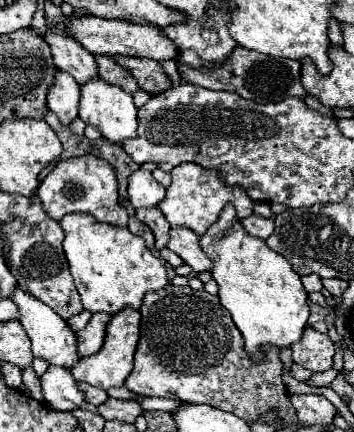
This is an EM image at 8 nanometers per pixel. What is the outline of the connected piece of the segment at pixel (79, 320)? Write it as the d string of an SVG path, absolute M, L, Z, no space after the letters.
M83 310L83 312L79 312L79 314L75 314L75 316L71 316L71 320L67 322L69 324L69 328L71 330L75 330L75 332L79 332L79 328L83 328L87 322L89 322L89 318L91 318L91 312L87 312L87 310Z

